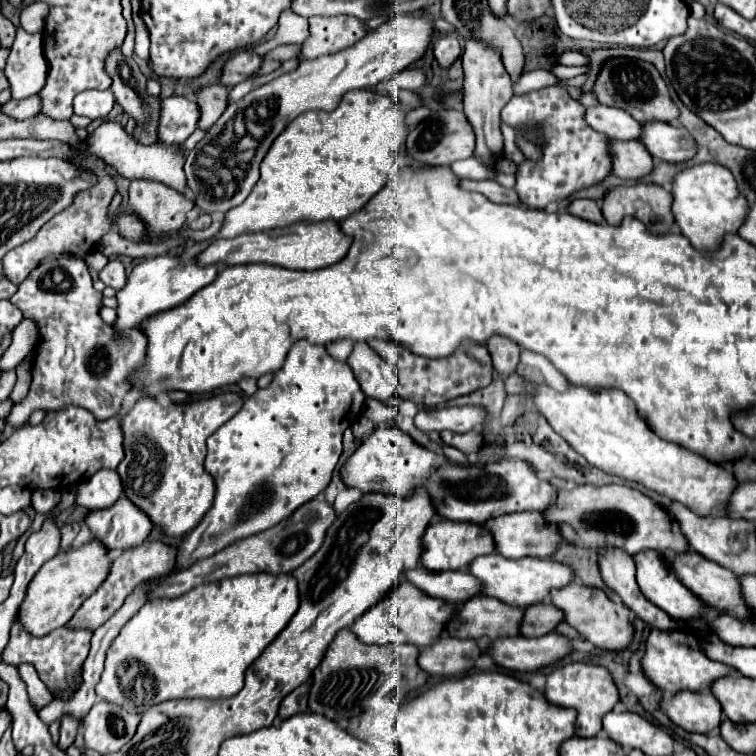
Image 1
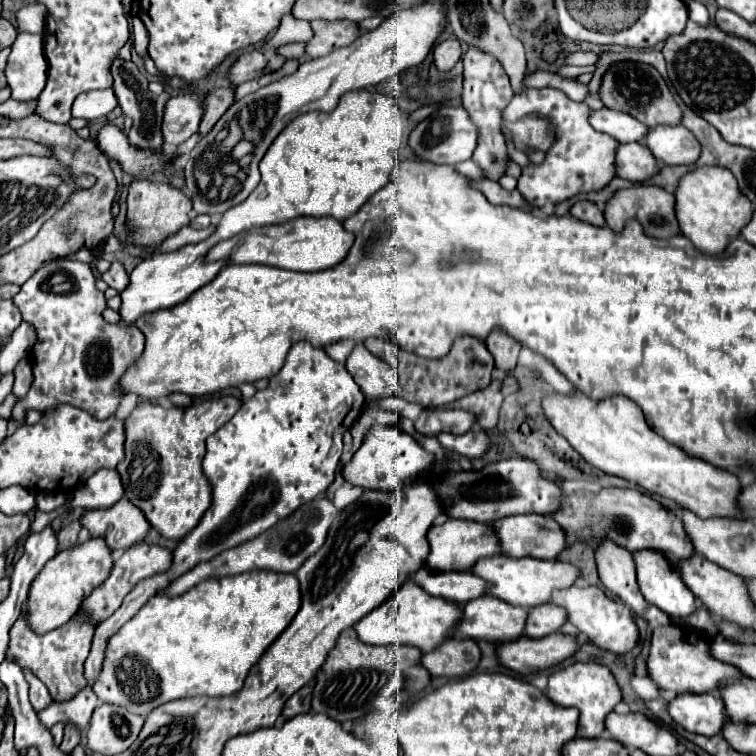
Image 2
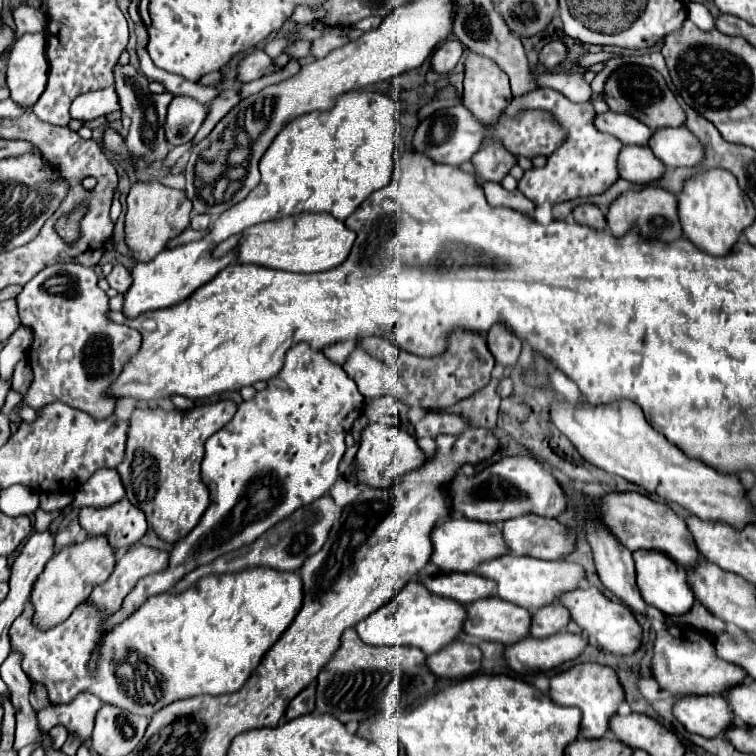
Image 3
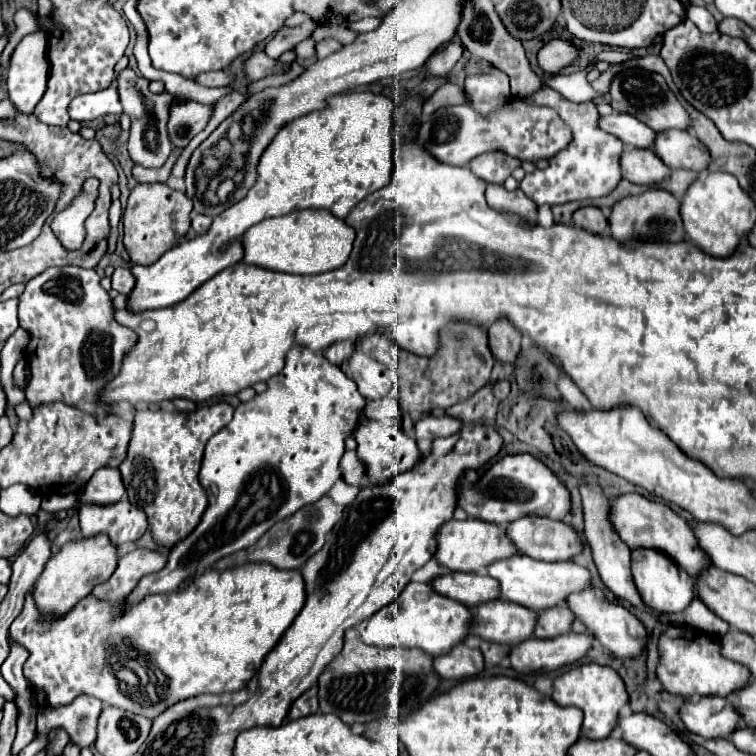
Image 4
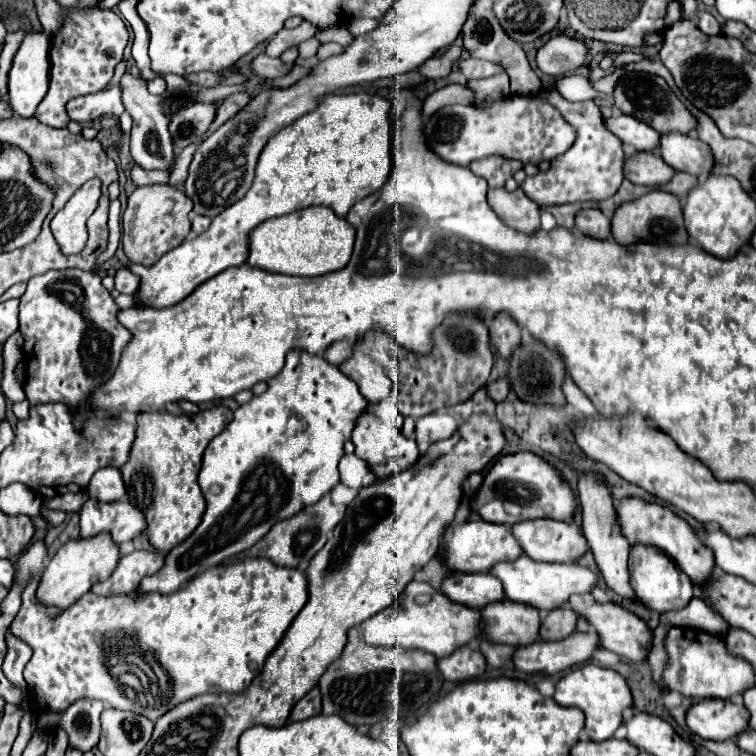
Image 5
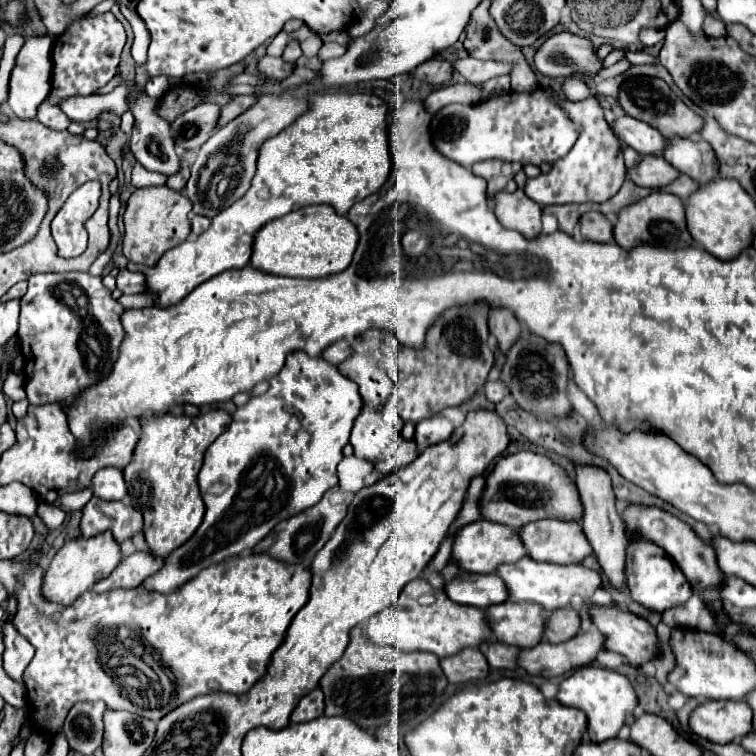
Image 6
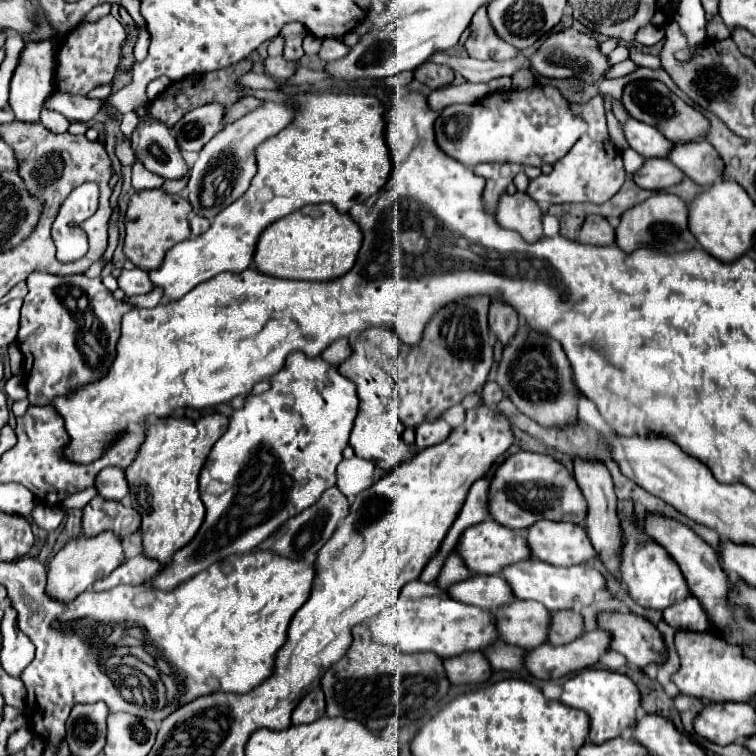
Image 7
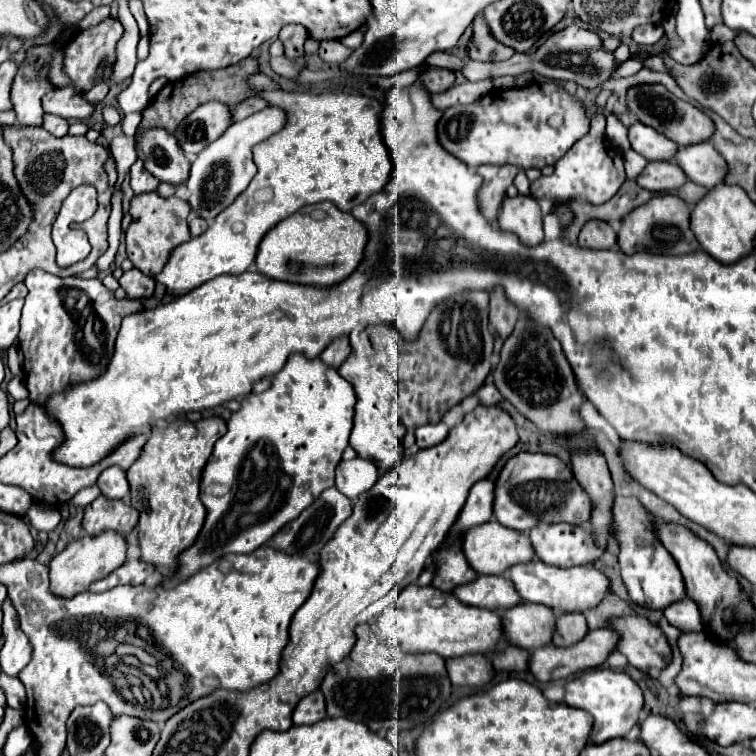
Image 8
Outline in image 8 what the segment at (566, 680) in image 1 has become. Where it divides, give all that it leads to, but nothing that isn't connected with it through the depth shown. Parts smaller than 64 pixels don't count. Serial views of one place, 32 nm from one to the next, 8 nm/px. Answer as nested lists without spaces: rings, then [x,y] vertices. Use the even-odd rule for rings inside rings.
[[[586,670],[578,678],[566,684],[566,698],[564,702],[572,708],[586,710],[594,716],[594,728],[590,740],[594,744],[602,744],[610,738],[626,736],[634,726],[638,726],[640,710],[644,708],[644,694],[640,686],[626,674],[614,670]]]

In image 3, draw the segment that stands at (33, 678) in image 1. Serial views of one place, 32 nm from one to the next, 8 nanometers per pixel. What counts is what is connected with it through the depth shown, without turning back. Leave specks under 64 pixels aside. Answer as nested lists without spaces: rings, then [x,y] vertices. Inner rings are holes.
[[[34,684],[32,692],[30,692],[30,702],[32,702],[32,706],[34,706],[36,710],[40,710],[40,708],[46,708],[46,706],[50,704],[50,700],[48,700],[48,694],[46,694],[46,688],[44,688],[42,684]]]

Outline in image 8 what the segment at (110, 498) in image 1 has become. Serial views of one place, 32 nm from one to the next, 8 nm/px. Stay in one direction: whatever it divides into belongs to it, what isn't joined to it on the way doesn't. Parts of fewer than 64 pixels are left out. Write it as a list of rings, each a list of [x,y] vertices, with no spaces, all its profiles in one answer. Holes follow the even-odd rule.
[[[110,466],[100,474],[98,486],[100,486],[102,494],[106,498],[112,498],[112,500],[126,498],[128,492],[130,492],[130,486],[128,486],[128,480],[126,480],[126,472],[122,468],[116,468],[116,466]]]

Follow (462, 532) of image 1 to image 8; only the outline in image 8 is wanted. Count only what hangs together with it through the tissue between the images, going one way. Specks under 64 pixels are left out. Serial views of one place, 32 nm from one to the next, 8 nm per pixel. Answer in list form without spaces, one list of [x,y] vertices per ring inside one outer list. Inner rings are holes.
[[[490,520],[482,526],[470,528],[464,534],[462,548],[464,548],[464,554],[470,562],[470,566],[478,574],[496,574],[498,576],[498,574],[504,574],[512,564],[536,560],[536,552],[532,552],[532,542],[528,540],[528,532],[518,532],[518,530],[506,528],[506,526],[498,524],[496,520]]]

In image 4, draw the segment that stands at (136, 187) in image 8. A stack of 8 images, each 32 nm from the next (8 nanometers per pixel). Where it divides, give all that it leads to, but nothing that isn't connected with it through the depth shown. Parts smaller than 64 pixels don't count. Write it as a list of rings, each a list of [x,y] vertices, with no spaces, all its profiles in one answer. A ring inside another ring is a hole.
[[[175,147],[164,166],[160,168],[148,169],[144,168],[144,166],[134,166],[134,168],[132,168],[132,176],[136,178],[138,184],[146,184],[146,182],[166,182],[180,152],[182,152],[182,150],[178,150],[178,148]]]

